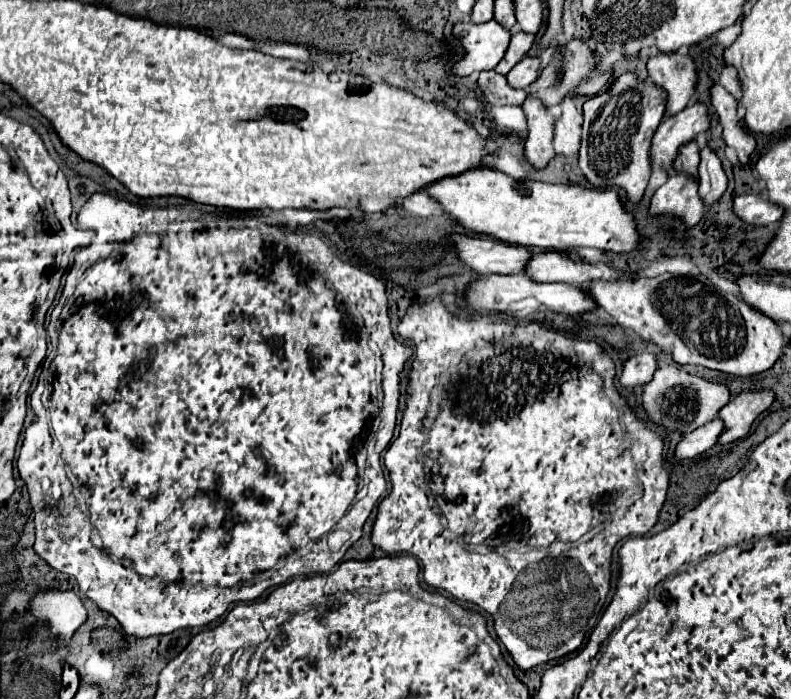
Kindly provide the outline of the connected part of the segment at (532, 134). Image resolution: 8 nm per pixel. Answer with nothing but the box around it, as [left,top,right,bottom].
[523,98,555,170]

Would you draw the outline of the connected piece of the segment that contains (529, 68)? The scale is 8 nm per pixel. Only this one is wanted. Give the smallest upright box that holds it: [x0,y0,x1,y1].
[507,58,539,88]

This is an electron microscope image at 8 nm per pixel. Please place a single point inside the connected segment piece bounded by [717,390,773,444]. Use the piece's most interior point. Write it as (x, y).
(737, 416)

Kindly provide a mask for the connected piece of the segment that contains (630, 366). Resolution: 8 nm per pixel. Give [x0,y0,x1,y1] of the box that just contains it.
[621,352,657,388]

